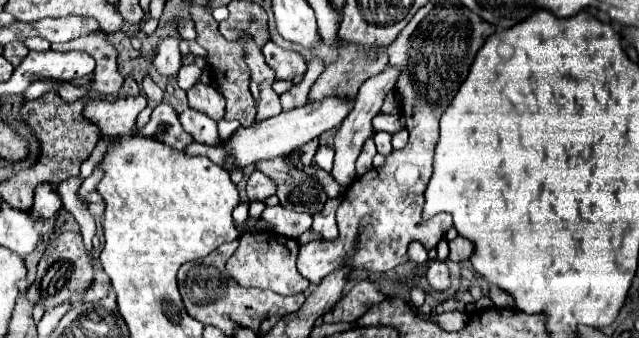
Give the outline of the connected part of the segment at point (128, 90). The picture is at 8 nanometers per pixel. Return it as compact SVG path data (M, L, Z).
M129 74L127 78L125 78L125 86L123 86L123 90L119 90L119 94L117 94L117 98L125 98L125 96L135 96L135 94L139 94L139 84L135 82L135 78Z

